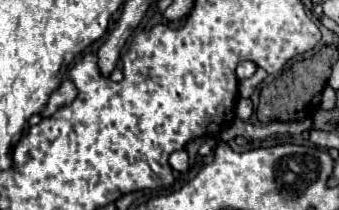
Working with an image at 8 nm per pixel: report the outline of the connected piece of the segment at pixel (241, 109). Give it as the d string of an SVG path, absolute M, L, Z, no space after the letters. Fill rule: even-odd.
M249 98L239 99L238 104L236 106L236 117L244 121L248 121L252 114L253 114L252 101Z

